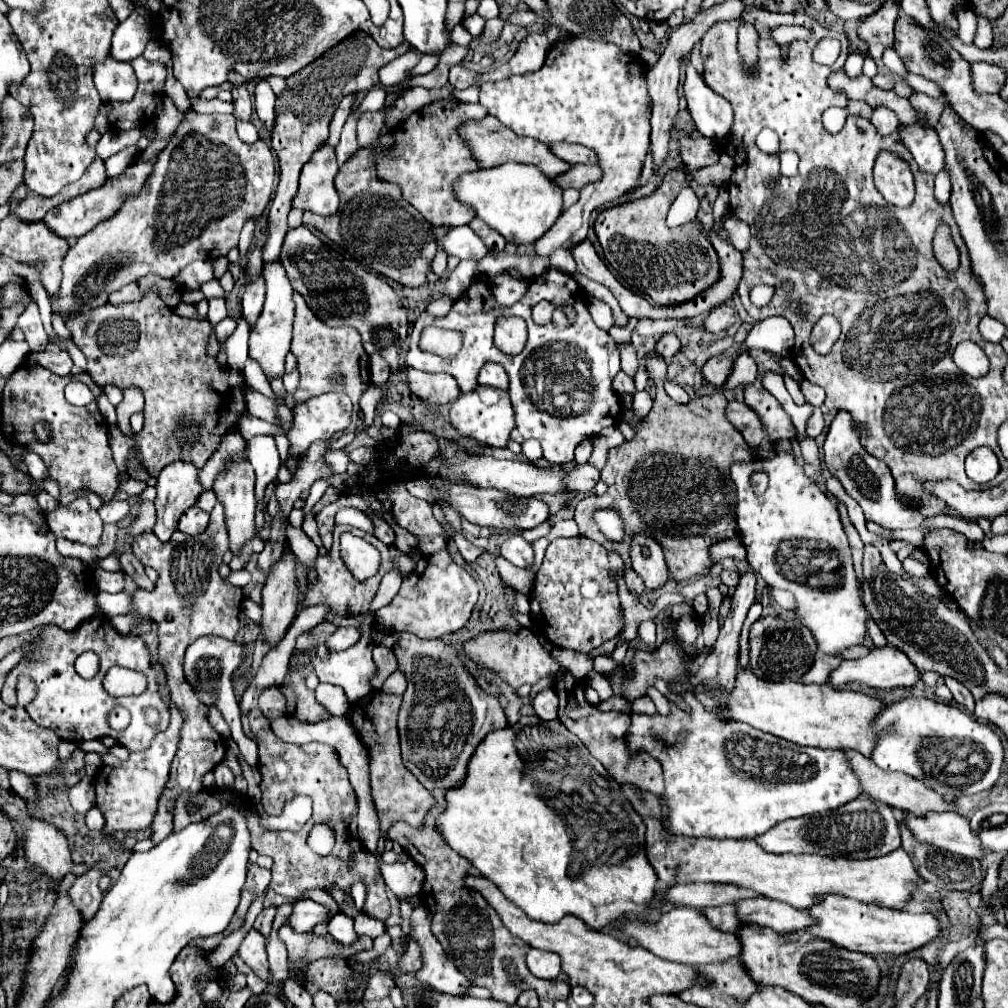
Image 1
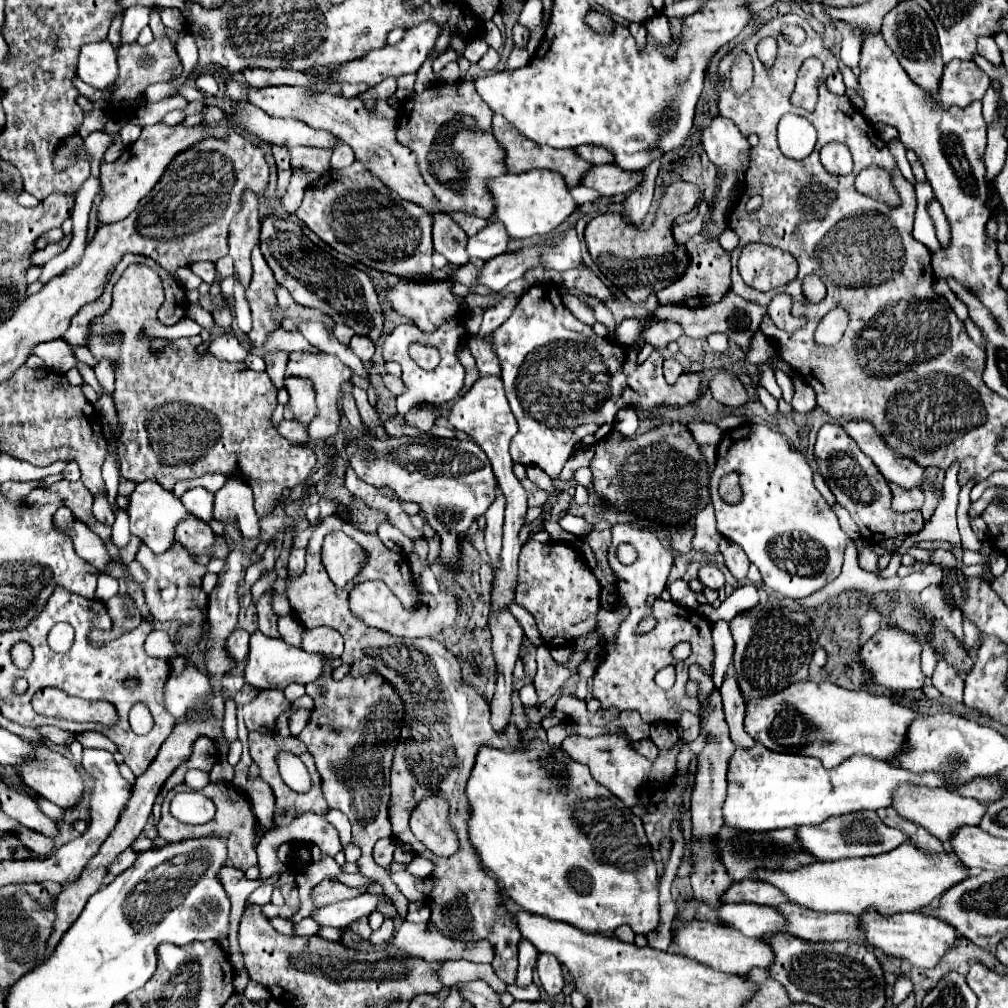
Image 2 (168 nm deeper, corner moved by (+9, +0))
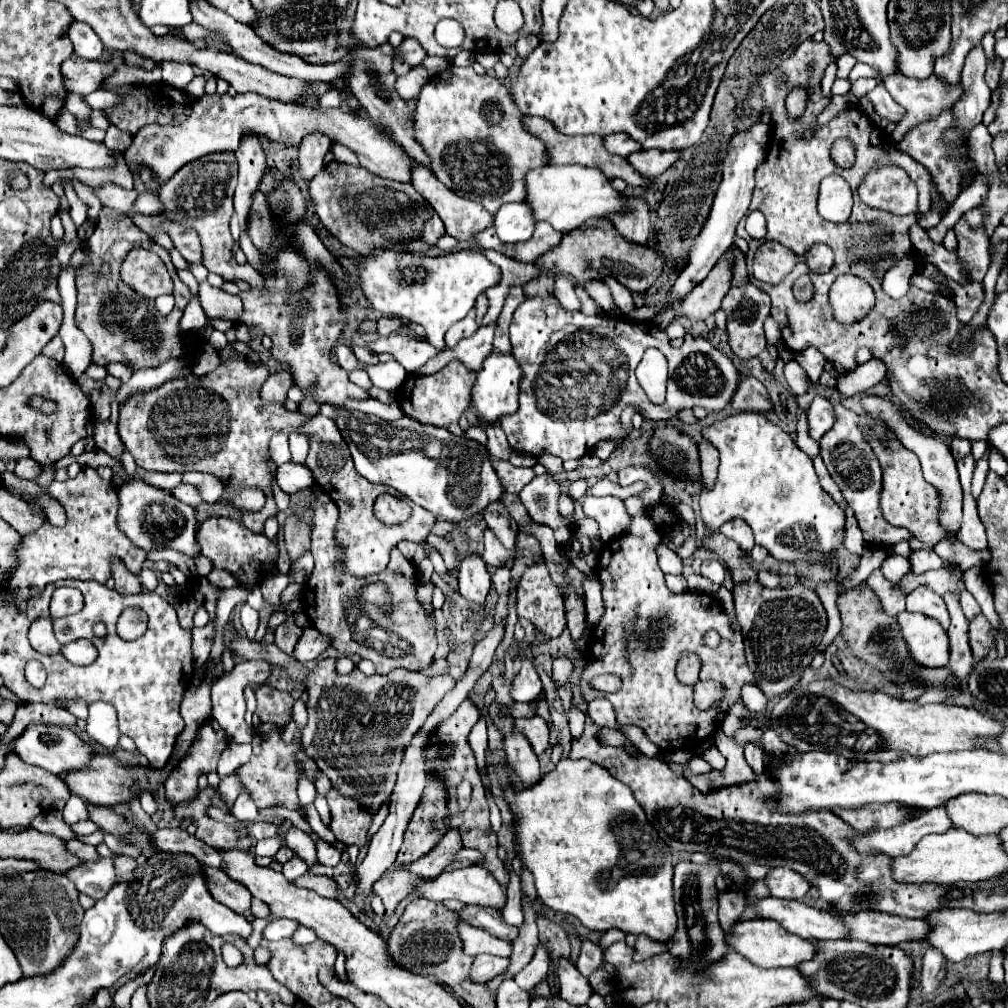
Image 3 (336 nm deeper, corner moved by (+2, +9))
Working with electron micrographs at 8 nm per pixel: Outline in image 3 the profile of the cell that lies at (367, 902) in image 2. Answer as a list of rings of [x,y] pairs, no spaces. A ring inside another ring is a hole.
[[[477,865],[445,871],[435,879],[425,879],[423,883],[415,885],[411,897],[415,895],[437,903],[445,899],[457,899],[461,903],[477,903],[499,909],[505,905],[505,889],[497,885],[487,869]]]

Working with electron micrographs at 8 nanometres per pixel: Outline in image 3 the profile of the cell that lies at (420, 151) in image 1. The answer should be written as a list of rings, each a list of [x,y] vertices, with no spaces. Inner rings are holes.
[[[451,65],[431,77],[419,93],[415,141],[429,155],[431,171],[445,187],[465,199],[479,199],[495,215],[503,203],[523,201],[525,173],[545,165],[543,143],[519,125],[519,117],[517,105],[497,77],[477,75],[473,67]]]

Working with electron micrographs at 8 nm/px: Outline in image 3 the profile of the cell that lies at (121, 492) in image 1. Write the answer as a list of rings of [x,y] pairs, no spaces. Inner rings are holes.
[[[143,471],[143,479],[155,487],[161,487],[161,489],[175,489],[175,485],[181,483],[181,475],[179,473],[153,473],[153,471]]]

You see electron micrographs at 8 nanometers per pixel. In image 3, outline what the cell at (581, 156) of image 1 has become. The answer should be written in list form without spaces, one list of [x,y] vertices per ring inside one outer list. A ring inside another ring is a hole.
[[[615,133],[615,135],[603,137],[603,145],[609,153],[619,155],[619,157],[627,157],[627,153],[635,153],[641,149],[641,145],[637,141],[633,141],[631,137],[627,137],[625,133]]]

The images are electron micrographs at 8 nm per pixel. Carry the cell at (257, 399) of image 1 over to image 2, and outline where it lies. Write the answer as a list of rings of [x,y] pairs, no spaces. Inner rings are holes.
[[[284,420],[284,422],[278,426],[278,432],[280,432],[288,442],[292,442],[292,446],[306,446],[306,444],[310,442],[308,428],[306,428],[306,426],[300,426],[300,422],[296,422],[296,420]]]

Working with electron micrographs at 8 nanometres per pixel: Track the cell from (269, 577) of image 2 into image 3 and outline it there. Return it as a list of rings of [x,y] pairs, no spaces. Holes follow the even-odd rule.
[[[245,603],[241,607],[241,621],[243,621],[243,629],[245,629],[247,639],[253,639],[255,631],[257,631],[257,625],[259,625],[259,613]]]

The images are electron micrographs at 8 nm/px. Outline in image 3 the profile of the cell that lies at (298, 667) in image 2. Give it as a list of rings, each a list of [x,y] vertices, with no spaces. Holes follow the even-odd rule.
[[[251,659],[251,661],[241,661],[237,667],[233,667],[231,673],[225,673],[219,677],[219,681],[211,689],[211,699],[213,699],[213,717],[219,721],[219,725],[225,729],[229,741],[235,743],[251,743],[253,731],[245,725],[243,715],[245,715],[245,699],[243,699],[243,689],[251,683],[265,683],[273,671],[273,663],[263,661],[263,659]]]

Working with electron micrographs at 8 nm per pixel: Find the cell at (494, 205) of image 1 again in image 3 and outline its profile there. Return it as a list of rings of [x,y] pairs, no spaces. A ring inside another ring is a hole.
[[[545,165],[525,175],[527,199],[535,221],[549,221],[557,231],[567,233],[581,227],[587,219],[607,219],[609,213],[623,211],[621,193],[609,185],[609,179],[595,167],[581,165]]]

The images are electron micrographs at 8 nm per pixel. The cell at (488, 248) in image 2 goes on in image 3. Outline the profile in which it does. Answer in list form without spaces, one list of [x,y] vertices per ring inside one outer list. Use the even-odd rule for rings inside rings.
[[[507,203],[495,213],[493,227],[501,243],[519,243],[531,237],[535,221],[531,221],[531,209],[527,205]]]

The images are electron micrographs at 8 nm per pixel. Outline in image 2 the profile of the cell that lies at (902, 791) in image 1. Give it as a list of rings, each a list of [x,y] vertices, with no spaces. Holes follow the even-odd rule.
[[[900,786],[896,790],[894,796],[894,808],[900,816],[924,826],[928,832],[932,832],[936,838],[940,838],[942,842],[950,842],[950,838],[956,834],[956,830],[964,828],[964,826],[978,826],[980,818],[986,814],[986,806],[980,804],[978,800],[972,798],[964,798],[960,794],[954,794],[950,790],[944,788],[936,788],[936,790],[928,790],[928,788],[920,788],[920,786]]]

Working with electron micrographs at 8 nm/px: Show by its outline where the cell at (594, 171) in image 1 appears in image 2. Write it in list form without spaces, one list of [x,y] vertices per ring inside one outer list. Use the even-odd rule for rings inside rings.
[[[616,164],[594,166],[594,168],[590,168],[590,172],[582,180],[584,186],[594,188],[604,196],[628,194],[640,182],[642,182],[642,170],[628,172],[628,170],[620,170],[620,166],[616,166]]]

